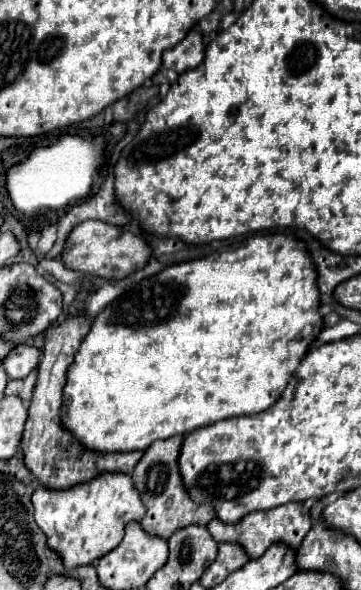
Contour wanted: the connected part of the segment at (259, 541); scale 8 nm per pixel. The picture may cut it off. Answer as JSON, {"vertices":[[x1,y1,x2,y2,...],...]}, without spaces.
{"vertices":[[288,502,288,504,276,506,274,510,260,510,260,512,252,512,248,516,240,518,240,522,236,522,236,542,240,546,244,546,244,550,250,554,250,558,260,558,268,550,268,546,272,546,278,540,282,540,290,548,298,550,302,538,312,528,310,512,302,510,302,506,304,506,304,502]]}

